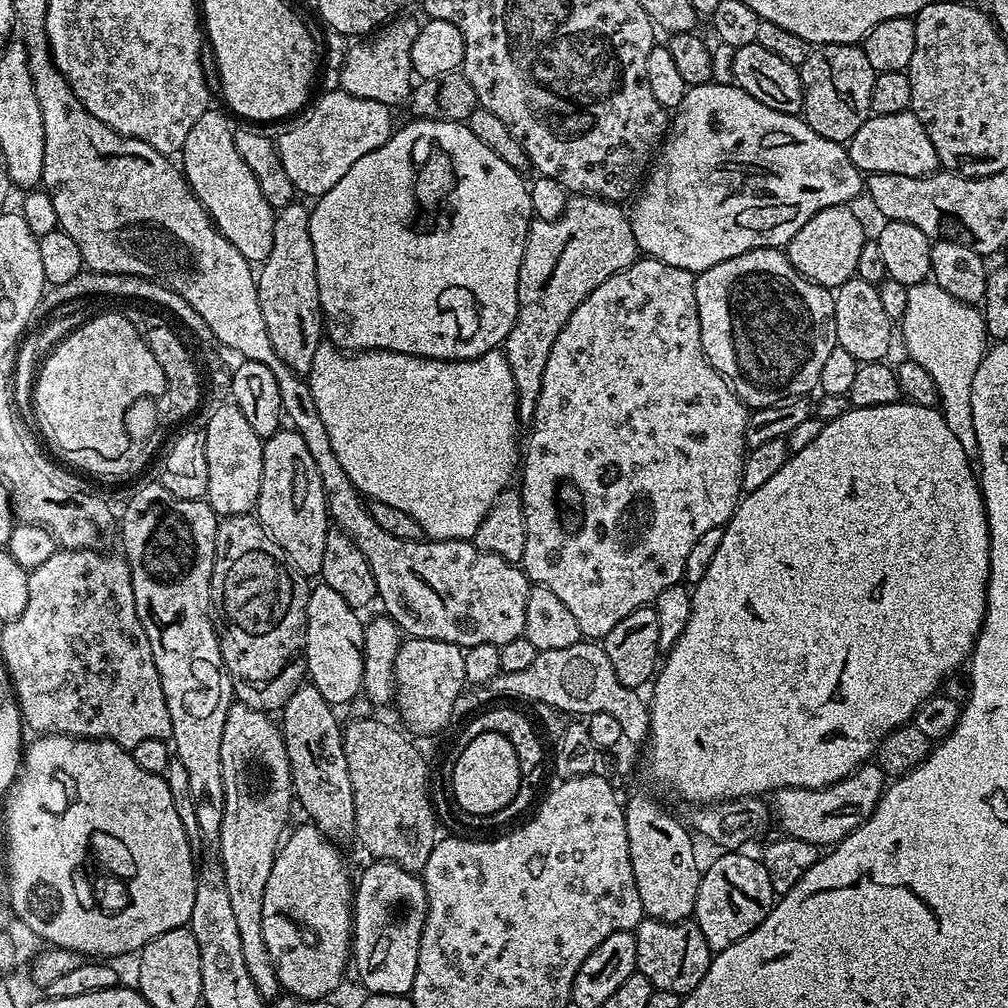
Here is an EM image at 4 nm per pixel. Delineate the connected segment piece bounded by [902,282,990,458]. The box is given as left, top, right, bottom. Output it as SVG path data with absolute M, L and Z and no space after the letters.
M935 282L914 284L909 287L904 327L904 348L907 359L918 362L930 378L934 378L939 407L946 418L946 426L954 438L972 458L978 452L978 438L974 434L974 414L970 410L970 394L974 374L982 362L990 337L984 327L984 314L979 307L958 302L954 294L946 294Z

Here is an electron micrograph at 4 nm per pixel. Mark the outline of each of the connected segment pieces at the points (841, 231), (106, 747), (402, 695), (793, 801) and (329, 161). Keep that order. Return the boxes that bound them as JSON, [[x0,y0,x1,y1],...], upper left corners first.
[[786,204,866,290],[2,734,198,958],[392,638,466,736],[774,762,886,846],[276,90,393,198]]

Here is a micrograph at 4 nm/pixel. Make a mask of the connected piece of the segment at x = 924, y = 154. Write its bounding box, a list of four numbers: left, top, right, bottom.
[848,111,940,176]

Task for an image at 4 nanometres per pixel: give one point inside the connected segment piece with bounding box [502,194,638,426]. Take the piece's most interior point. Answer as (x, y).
(566, 259)

